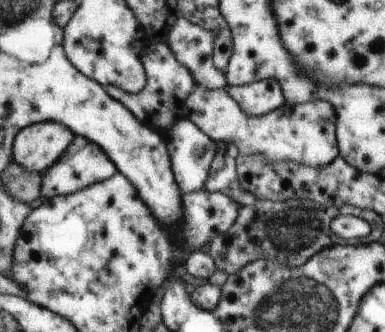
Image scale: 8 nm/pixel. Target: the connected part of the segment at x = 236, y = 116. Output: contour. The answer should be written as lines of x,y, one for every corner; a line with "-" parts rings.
196,86
185,105
188,120
213,138
219,147
229,151
238,149
238,155
258,153
268,163
294,161
313,168
332,164
341,155
340,143
337,141
337,113
330,102
324,100
300,105
286,102
268,115
252,117
241,110
241,106
225,88
211,90

